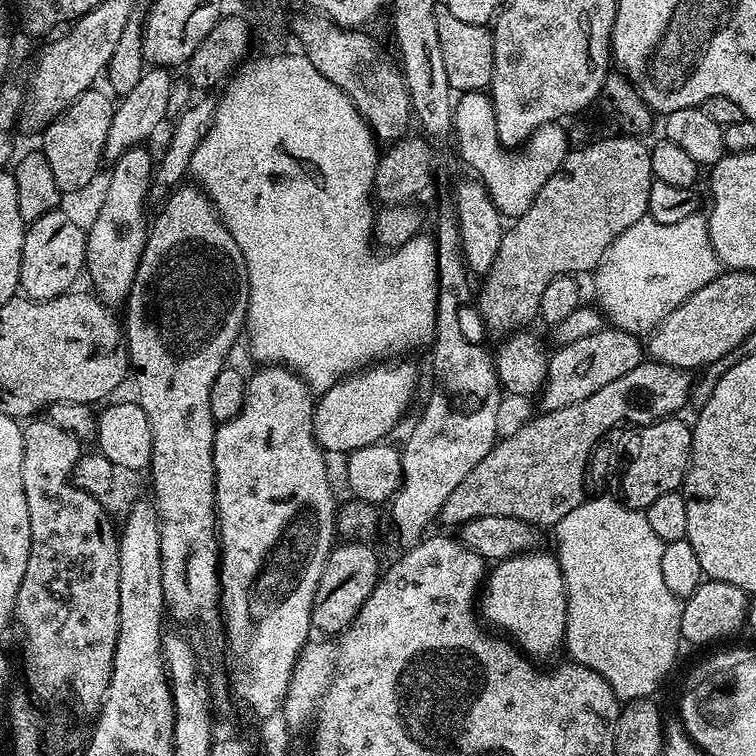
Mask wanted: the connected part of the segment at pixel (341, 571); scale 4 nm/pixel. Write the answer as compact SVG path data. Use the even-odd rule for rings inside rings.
M340 542L332 549L322 570L312 603L312 626L320 634L339 634L349 628L360 613L366 598L372 596L382 575L382 563L368 542ZM344 543L344 544L340 544Z

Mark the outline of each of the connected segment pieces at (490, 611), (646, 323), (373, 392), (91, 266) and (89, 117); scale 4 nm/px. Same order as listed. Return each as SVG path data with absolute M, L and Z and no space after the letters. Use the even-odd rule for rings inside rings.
M520 553L497 561L485 575L478 596L481 619L504 630L529 659L548 658L563 645L565 634L565 584L553 553ZM493 568L493 569L492 569Z
M703 215L682 218L682 222L673 224L663 224L645 218L634 222L630 230L618 234L618 238L614 238L614 242L606 250L600 265L595 268L595 303L611 327L643 337L655 332L656 327L672 313L674 302L690 298L690 294L702 290L702 286L720 275L721 271L721 262L714 254L714 246L710 242L708 221Z
M408 358L376 362L343 377L340 383L330 386L315 401L312 429L317 444L325 453L347 454L362 446L381 443L387 437L384 435L394 431L396 423L403 418L415 392L416 368Z
M148 146L128 148L111 165L112 173L108 176L108 185L104 188L104 201L92 220L92 229L87 229L88 249L86 250L86 276L92 279L91 287L95 295L109 306L123 301L132 289L132 283L136 277L136 267L144 253L144 243L148 240L150 216L144 213L144 203L148 200L148 187L154 184L154 156Z
M93 86L78 94L78 98L74 98L74 102L70 102L70 106L43 129L42 151L61 193L82 191L99 174L100 164L105 161L106 134L114 118L114 100L107 91L99 92L98 89Z

